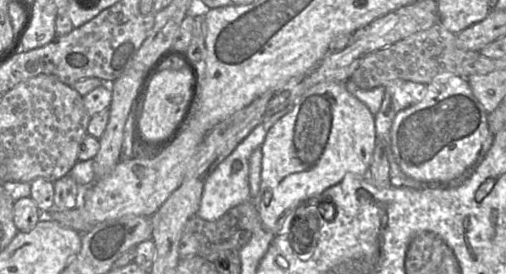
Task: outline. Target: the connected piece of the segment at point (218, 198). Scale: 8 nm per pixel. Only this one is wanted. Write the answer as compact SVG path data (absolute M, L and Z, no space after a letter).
M284 109L257 125L225 158L205 181L197 215L207 221L217 221L228 210L252 200L249 186L249 159L253 151L261 148L269 129L284 115Z

